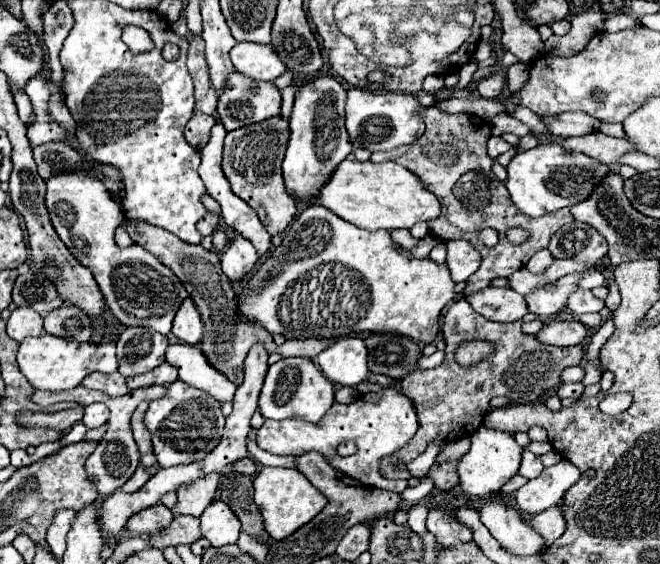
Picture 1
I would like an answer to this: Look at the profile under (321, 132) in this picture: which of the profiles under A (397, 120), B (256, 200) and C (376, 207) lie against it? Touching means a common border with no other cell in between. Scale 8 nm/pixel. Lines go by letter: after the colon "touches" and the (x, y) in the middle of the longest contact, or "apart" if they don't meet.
A: touches (344, 121)
B: touches (282, 162)
C: touches (327, 179)

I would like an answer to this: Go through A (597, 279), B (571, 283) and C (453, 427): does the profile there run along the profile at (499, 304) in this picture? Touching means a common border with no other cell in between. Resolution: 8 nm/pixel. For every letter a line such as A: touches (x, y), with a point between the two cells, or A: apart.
A: apart
B: touches (526, 304)
C: touches (488, 318)

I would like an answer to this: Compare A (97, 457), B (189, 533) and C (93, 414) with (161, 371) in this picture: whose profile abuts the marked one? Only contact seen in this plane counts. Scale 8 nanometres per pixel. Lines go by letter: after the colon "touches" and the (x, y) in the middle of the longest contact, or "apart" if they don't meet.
A: touches (148, 386)
B: apart
C: apart

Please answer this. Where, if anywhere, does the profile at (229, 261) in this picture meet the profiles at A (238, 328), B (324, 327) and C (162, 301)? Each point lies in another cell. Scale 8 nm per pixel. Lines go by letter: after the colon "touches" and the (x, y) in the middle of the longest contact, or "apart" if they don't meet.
A: touches (222, 270)
B: touches (247, 275)
C: apart

